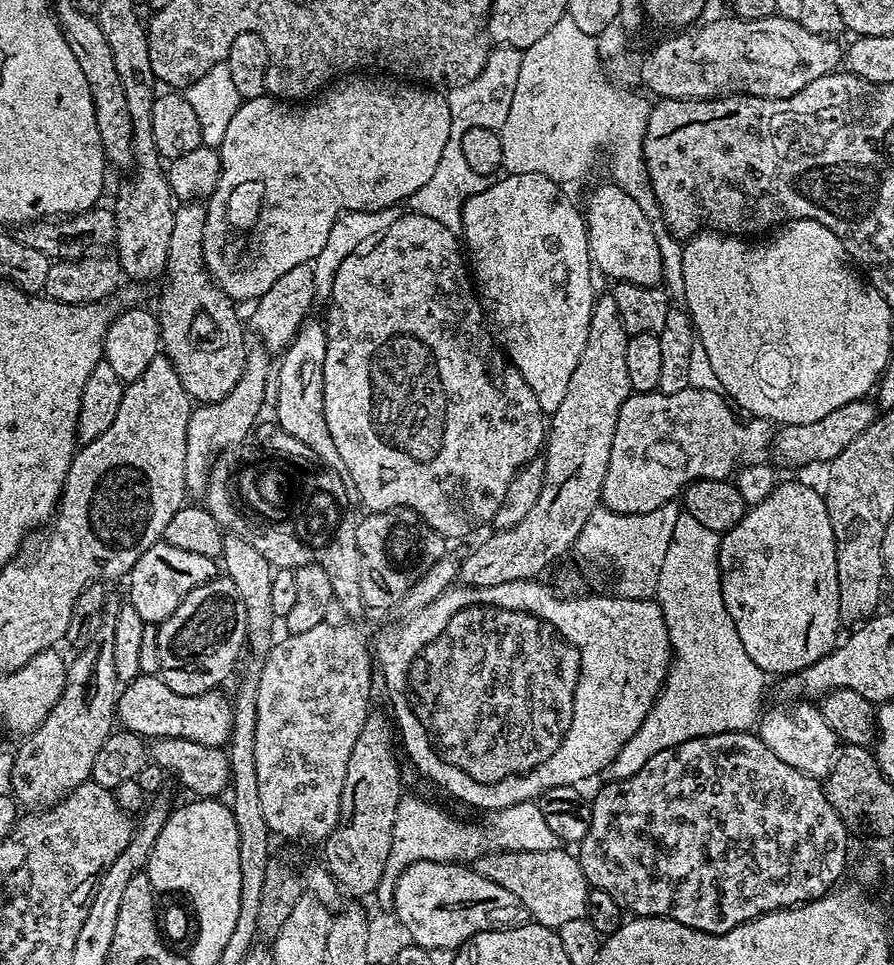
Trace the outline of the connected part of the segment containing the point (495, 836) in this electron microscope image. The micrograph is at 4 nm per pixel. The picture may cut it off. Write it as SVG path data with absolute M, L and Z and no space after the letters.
M405 795L394 818L394 838L390 846L390 858L386 862L384 876L374 893L379 907L392 908L392 895L396 879L414 862L442 862L443 864L468 864L488 852L529 852L530 850L554 850L561 841L547 826L539 803L527 800L514 806L493 811L492 829L488 833L475 832L436 804L427 804L416 796Z

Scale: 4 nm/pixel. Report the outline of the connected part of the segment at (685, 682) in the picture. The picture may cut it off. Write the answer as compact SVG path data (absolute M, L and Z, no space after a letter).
M681 514L677 520L654 595L664 615L664 625L668 628L674 659L660 695L646 714L642 726L638 726L634 738L630 738L630 742L626 742L622 750L618 750L614 762L610 762L606 769L608 780L625 780L630 778L630 774L638 774L638 770L642 770L642 766L646 766L646 762L650 762L654 754L670 750L670 746L678 746L690 738L723 732L746 732L757 723L766 673L754 666L750 654L746 654L746 646L742 646L742 638L738 638L738 626L734 618L730 618L724 605L720 589L720 538L721 533L702 526L692 516Z

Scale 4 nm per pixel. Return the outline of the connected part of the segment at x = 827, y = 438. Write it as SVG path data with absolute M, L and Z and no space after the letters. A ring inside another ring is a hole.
M865 398L846 402L846 406L838 406L838 410L826 414L826 418L818 418L818 422L785 424L779 427L772 437L770 449L771 455L776 455L775 463L777 465L821 464L824 466L834 458L838 458L838 454L842 454L842 450L846 450L846 446L850 446L850 442L854 442L854 438L858 438L858 434L862 434L866 426L875 422L878 408L873 401L873 405L870 401L871 399Z

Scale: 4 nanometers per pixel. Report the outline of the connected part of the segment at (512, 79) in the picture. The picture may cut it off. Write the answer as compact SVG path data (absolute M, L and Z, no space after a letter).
M496 46L488 53L486 66L482 66L482 74L465 84L457 84L447 89L448 105L452 115L450 138L446 142L446 150L442 150L442 158L430 182L426 186L414 190L406 204L411 211L422 214L426 218L434 218L434 222L442 222L446 230L459 233L462 229L464 204L474 196L486 190L489 177L470 170L466 158L462 158L462 134L471 128L494 128L499 130L502 122L506 122L506 114L510 114L510 102L514 102L514 89L518 87L518 69L522 67L523 51L519 48Z

